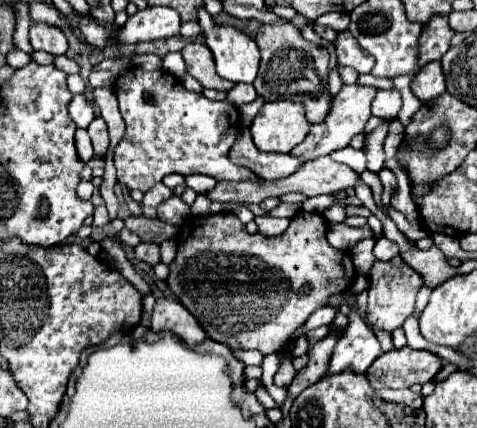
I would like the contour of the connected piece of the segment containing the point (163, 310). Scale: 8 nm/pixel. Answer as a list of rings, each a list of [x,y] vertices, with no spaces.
[[[167,298],[157,300],[155,310],[153,310],[151,330],[155,334],[173,332],[191,348],[197,348],[207,338],[199,322],[177,300],[167,300]]]

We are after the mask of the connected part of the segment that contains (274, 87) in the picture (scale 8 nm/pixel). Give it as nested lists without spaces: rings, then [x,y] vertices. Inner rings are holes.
[[[277,24],[277,26],[261,26],[257,36],[257,46],[261,48],[261,68],[253,86],[259,96],[267,102],[273,100],[289,100],[303,104],[305,116],[311,124],[323,122],[325,114],[329,114],[329,106],[333,96],[329,94],[329,52],[313,42],[307,42],[299,28],[293,24]]]

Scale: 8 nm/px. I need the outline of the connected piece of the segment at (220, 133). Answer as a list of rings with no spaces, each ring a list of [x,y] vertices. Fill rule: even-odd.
[[[131,68],[125,74],[121,74],[115,80],[115,94],[119,100],[119,110],[125,120],[125,134],[121,142],[115,148],[115,166],[117,166],[117,180],[127,184],[129,190],[141,190],[147,192],[151,186],[161,182],[167,174],[207,174],[215,178],[217,182],[229,180],[239,182],[245,178],[257,178],[251,170],[245,170],[243,166],[233,164],[227,154],[229,148],[237,136],[237,108],[229,104],[227,100],[215,102],[205,98],[203,94],[195,94],[183,88],[179,78],[159,70],[159,72],[147,72],[143,68]]]

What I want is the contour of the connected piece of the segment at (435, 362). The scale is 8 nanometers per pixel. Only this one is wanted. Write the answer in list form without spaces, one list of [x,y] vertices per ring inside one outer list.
[[[409,346],[383,352],[365,372],[371,386],[377,388],[409,388],[411,384],[425,384],[437,376],[443,360],[427,350],[413,350]]]

